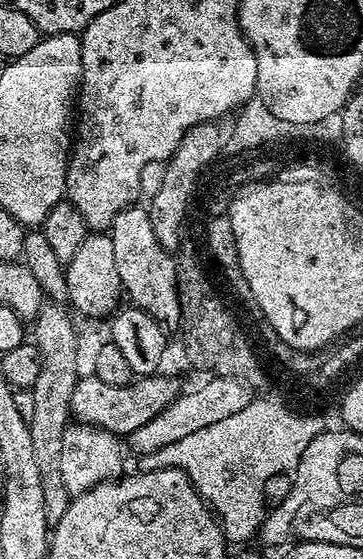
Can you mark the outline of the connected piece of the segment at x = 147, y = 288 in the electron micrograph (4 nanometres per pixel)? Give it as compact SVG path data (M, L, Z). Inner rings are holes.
M130 206L117 215L111 225L113 250L115 252L115 266L119 270L121 286L126 297L131 299L132 307L142 308L145 313L158 324L174 326L182 323L181 292L177 288L179 268L168 256L161 241L158 240L149 213L143 207Z

